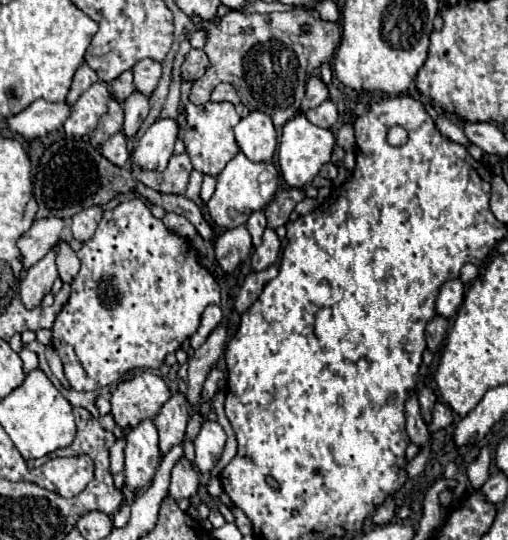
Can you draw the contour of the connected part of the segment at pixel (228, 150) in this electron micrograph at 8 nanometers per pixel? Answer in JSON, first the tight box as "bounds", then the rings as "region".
{"bounds":[180,82,240,176],"region":[[[193,82],[181,83],[180,103],[186,112],[186,128],[184,128],[186,154],[190,156],[198,172],[218,176],[224,170],[224,166],[240,152],[234,138],[234,126],[240,122],[240,116],[236,114],[236,108],[230,102],[206,102],[202,106],[190,104],[188,96],[192,85]]]}

